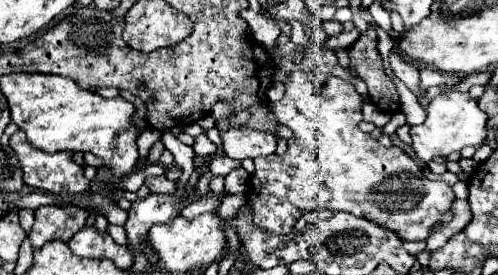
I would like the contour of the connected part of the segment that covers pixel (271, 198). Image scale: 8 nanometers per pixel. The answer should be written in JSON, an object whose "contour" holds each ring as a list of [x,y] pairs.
{"contour":[[[297,70],[289,74],[289,82],[285,86],[285,96],[273,104],[273,114],[283,126],[289,126],[295,132],[295,138],[289,140],[289,148],[283,156],[271,154],[267,158],[255,160],[255,174],[251,176],[247,192],[255,226],[271,234],[289,234],[301,214],[307,214],[315,208],[327,208],[345,210],[355,216],[369,218],[371,222],[379,222],[381,226],[391,226],[391,230],[399,230],[403,238],[417,242],[427,240],[435,226],[453,218],[451,204],[455,194],[445,182],[427,180],[421,172],[421,166],[401,148],[383,148],[373,136],[357,128],[357,124],[363,120],[363,100],[351,84],[335,76]]]}

